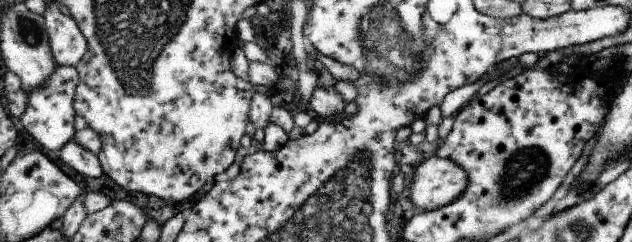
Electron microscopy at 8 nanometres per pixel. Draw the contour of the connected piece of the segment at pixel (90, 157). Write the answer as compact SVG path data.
M71 140L63 150L60 151L60 160L70 166L73 170L87 176L87 178L102 178L105 176L104 168L98 155L91 150L83 148L75 140Z

